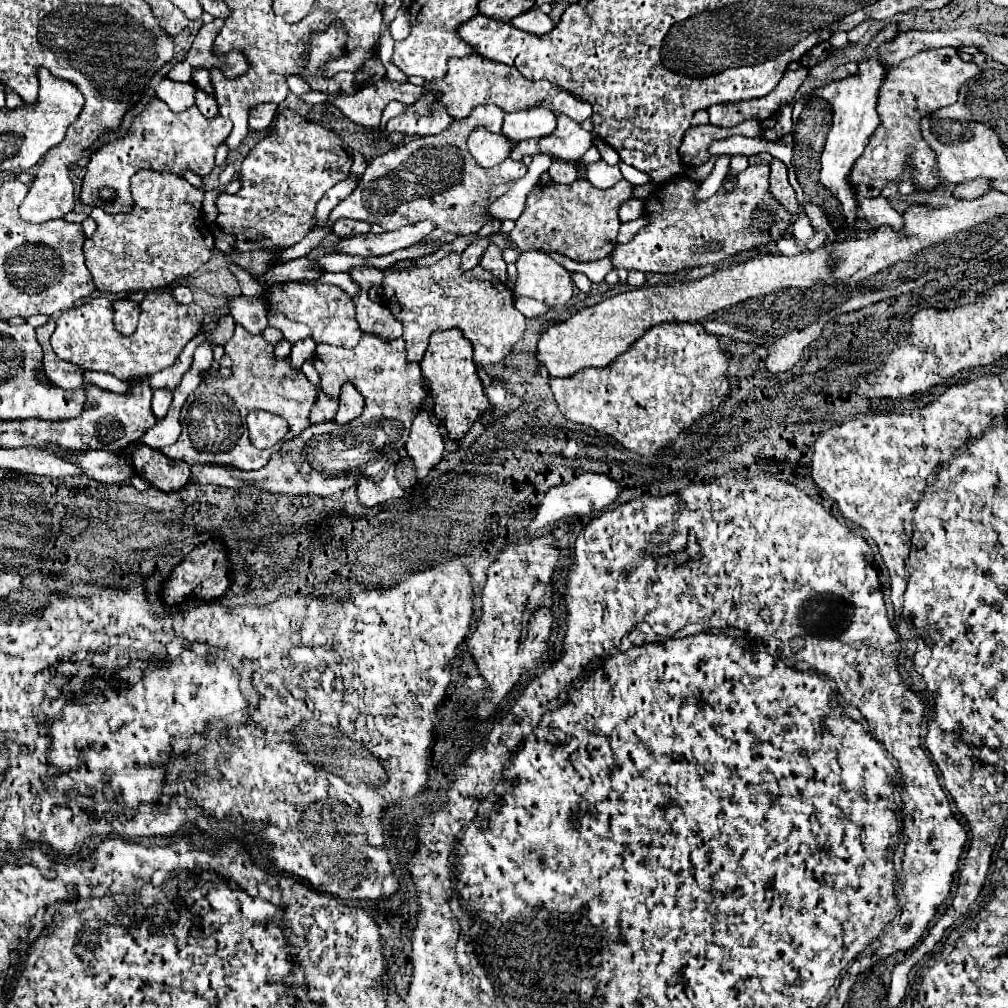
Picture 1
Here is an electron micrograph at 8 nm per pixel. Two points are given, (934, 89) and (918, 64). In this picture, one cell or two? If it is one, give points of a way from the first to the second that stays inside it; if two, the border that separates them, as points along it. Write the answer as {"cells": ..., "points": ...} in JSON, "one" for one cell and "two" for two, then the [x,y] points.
{"cells":"one","points":[[922,79]]}

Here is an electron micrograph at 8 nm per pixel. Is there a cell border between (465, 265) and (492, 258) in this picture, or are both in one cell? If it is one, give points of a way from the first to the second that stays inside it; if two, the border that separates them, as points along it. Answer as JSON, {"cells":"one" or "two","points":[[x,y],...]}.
{"cells":"two","points":[[478,266],[481,255],[487,248],[487,243]]}

